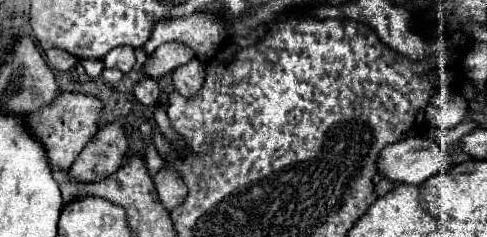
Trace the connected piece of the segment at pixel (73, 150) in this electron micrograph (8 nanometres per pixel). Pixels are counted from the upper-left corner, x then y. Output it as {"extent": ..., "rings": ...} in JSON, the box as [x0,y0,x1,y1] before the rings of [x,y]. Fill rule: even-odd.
{"extent":[23,92,103,172],"rings":[[[59,92],[57,100],[53,100],[51,106],[43,106],[37,112],[23,114],[23,118],[33,138],[37,138],[37,142],[43,142],[49,168],[53,172],[57,170],[67,172],[71,168],[71,162],[79,156],[79,152],[87,146],[87,142],[97,134],[101,124],[101,112],[103,112],[103,102],[95,96],[87,96],[79,92]]]}

